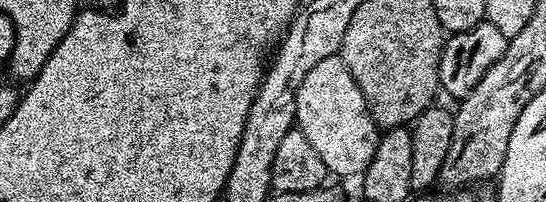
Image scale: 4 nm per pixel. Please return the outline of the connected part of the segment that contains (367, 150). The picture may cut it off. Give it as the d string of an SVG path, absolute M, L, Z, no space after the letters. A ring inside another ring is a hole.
M338 56L314 64L306 80L302 80L302 88L298 88L296 93L296 126L304 133L306 140L310 140L314 152L322 156L322 164L332 176L335 174L363 175L370 160L374 160L374 152L380 142L381 131L376 121L370 116L368 105L362 96L362 88L358 88L354 76L350 76L346 64Z

